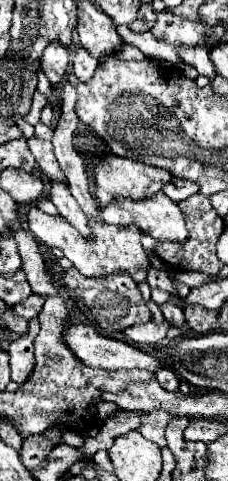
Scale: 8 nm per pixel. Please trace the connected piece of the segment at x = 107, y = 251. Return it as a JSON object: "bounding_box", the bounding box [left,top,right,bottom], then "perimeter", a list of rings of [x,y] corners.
{"bounding_box":[28,206,150,282],"perimeter":[[[32,206],[30,212],[28,212],[30,232],[40,242],[44,242],[46,246],[60,248],[64,252],[64,256],[74,264],[74,268],[80,270],[80,274],[90,276],[90,278],[98,278],[98,276],[108,276],[110,272],[124,270],[134,278],[134,282],[146,280],[146,272],[150,268],[150,258],[140,244],[140,230],[134,224],[130,224],[130,226],[110,226],[110,224],[104,224],[104,222],[98,222],[98,220],[88,220],[88,226],[92,230],[90,238],[82,236],[72,224],[62,220],[60,214],[50,216],[50,214],[38,210],[36,206]]]}

